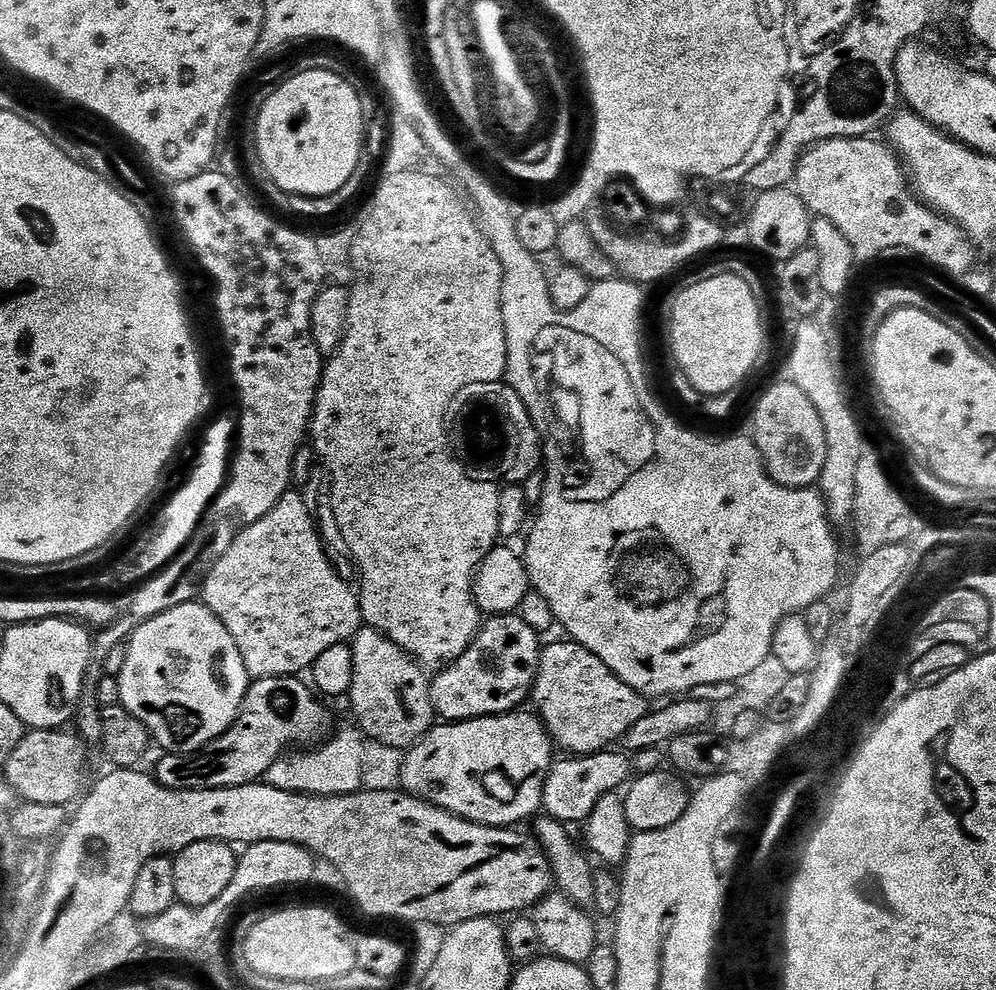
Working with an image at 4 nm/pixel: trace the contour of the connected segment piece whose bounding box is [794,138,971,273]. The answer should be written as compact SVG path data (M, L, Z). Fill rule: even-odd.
M876 138L827 140L815 144L804 153L796 167L794 191L813 217L829 220L838 226L838 230L850 242L857 261L872 262L875 256L881 256L886 250L901 249L903 253L915 253L939 264L941 268L947 268L948 272L959 273L968 268L971 253L964 236L951 224L929 216L920 205L912 203L916 193L906 179L906 168L901 157L887 143L879 144Z

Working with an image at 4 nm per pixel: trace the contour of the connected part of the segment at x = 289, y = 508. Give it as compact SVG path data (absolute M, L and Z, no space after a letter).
M289 490L265 518L245 525L226 554L209 569L200 588L201 601L230 631L252 680L307 673L318 654L330 646L348 644L364 624L359 597L353 587L336 578L301 496Z

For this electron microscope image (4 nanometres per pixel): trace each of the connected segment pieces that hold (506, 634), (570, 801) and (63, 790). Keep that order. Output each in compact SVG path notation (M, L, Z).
M519 614L491 617L472 639L471 646L449 668L441 668L431 677L435 715L441 721L455 722L517 711L536 687L542 651L540 640Z
M605 750L595 752L592 756L557 759L548 771L544 783L543 811L551 819L559 820L565 826L573 826L572 824L576 823L579 825L587 820L594 806L598 806L598 798L611 792L620 792L629 783L628 775L632 772L632 764L623 751L616 751L620 750Z
M32 730L24 741L10 754L2 773L21 801L42 806L72 806L85 791L84 771L88 768L88 756L77 735L68 730Z

